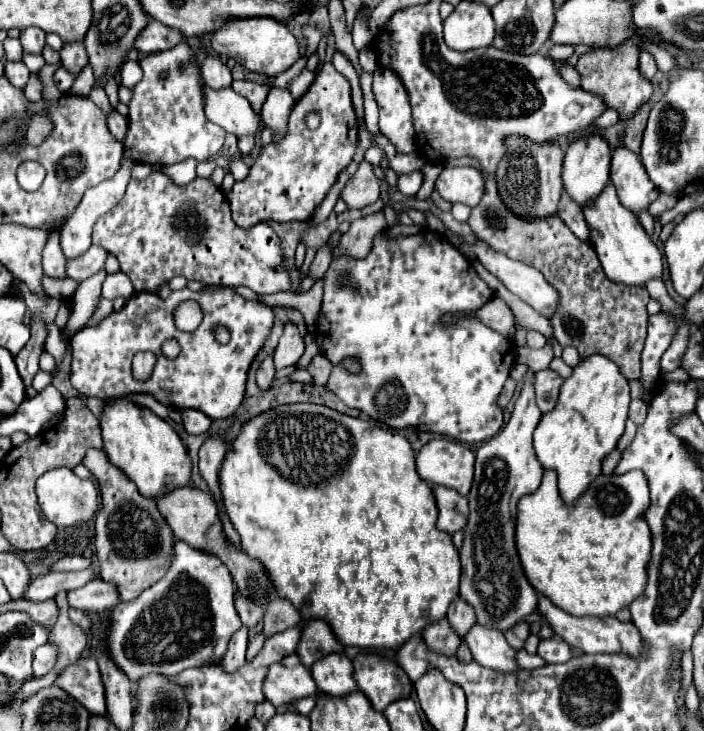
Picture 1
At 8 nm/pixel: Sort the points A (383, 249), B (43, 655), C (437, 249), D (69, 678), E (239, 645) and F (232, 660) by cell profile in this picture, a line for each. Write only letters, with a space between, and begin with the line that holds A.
A C
B
D
E F

